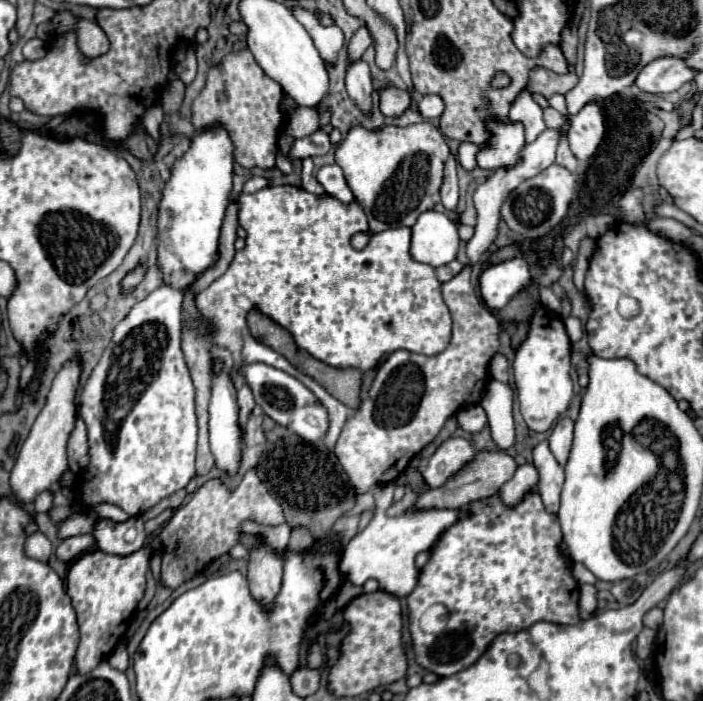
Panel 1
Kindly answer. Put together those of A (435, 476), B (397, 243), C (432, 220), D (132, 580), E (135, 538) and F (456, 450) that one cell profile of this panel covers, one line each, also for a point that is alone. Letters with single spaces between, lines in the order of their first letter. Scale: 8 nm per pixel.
A F
B
C
D
E

